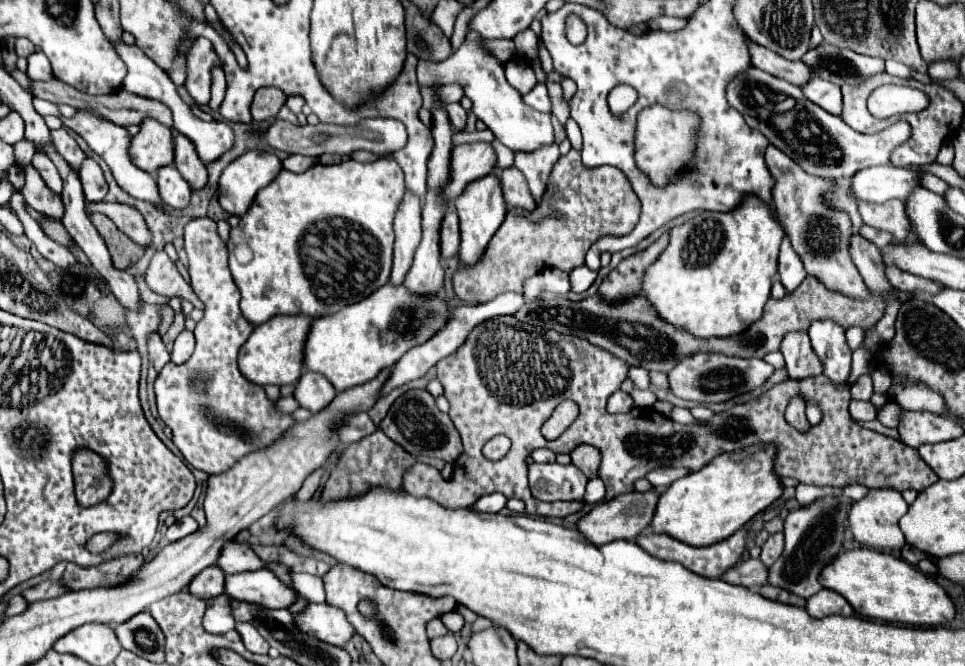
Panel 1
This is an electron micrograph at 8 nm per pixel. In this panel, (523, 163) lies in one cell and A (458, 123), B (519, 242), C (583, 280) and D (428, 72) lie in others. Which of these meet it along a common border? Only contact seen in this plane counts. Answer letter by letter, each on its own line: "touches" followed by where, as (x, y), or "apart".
A: apart
B: touches (548, 180)
C: apart
D: touches (535, 149)

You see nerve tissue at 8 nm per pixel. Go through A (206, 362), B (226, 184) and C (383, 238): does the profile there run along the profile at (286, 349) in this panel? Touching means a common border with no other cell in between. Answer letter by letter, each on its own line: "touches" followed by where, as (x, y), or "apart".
A: touches (238, 364)
B: apart
C: touches (287, 314)

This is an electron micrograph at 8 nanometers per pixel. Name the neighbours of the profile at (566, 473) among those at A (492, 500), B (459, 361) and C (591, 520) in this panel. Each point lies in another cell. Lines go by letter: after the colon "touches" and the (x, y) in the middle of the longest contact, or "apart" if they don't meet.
A: apart
B: touches (530, 489)
C: apart

